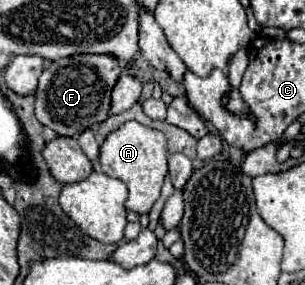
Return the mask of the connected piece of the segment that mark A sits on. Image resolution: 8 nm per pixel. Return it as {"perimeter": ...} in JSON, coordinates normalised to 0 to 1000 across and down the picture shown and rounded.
{"perimeter":[[[410,428],[364,470],[351,470],[344,498],[325,519],[325,589],[338,611],[364,625],[390,625],[423,660],[423,695],[410,709],[416,737],[482,751],[502,709],[521,695],[534,625],[548,611],[548,484],[521,456],[482,449],[456,428]]]}

